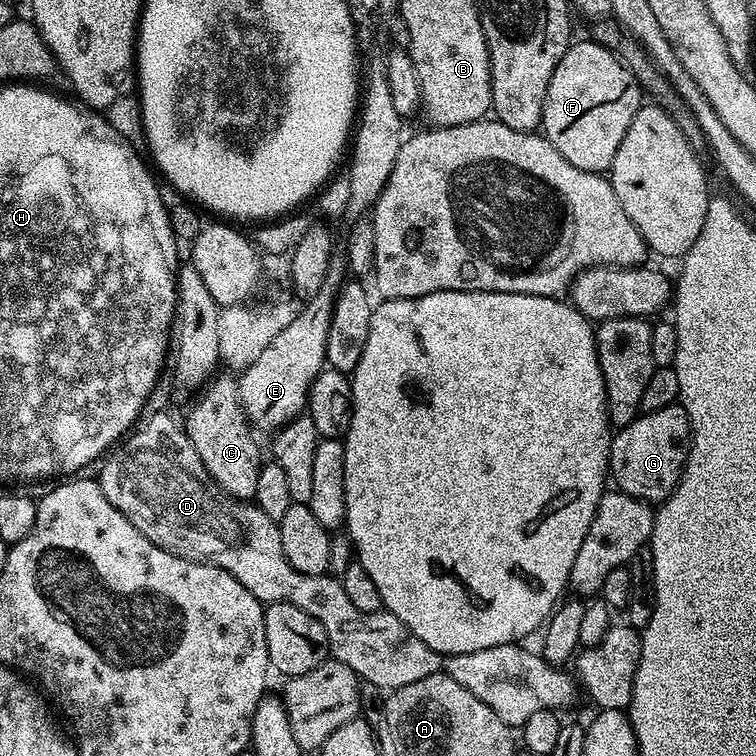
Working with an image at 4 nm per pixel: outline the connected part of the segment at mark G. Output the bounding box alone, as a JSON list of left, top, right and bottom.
[610,403,691,506]

